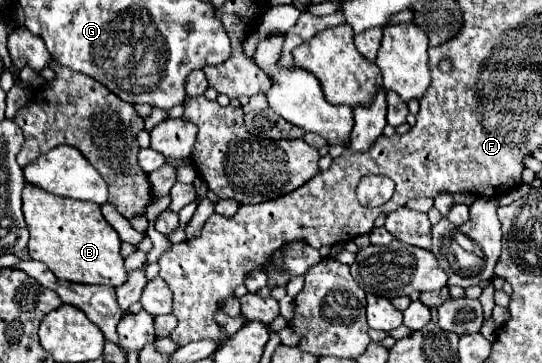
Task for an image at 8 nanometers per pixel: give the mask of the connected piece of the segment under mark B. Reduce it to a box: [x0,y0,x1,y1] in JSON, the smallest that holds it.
[23,188,127,288]

